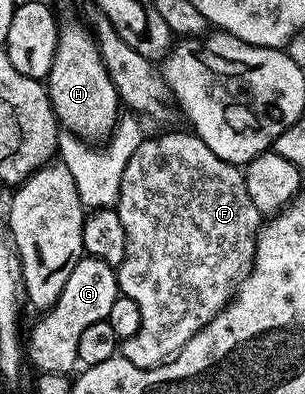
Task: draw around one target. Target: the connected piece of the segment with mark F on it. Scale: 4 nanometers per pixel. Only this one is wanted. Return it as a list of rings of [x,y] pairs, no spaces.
[[[163,132],[160,138],[144,137],[143,143],[137,148],[137,152],[133,152],[133,156],[129,156],[129,164],[125,166],[125,172],[121,176],[121,188],[117,203],[127,241],[125,260],[117,267],[119,289],[123,296],[129,297],[137,304],[141,312],[140,330],[133,337],[121,342],[121,357],[142,370],[159,366],[167,359],[175,357],[179,353],[179,349],[189,339],[197,332],[201,332],[201,328],[205,328],[205,324],[209,324],[209,320],[213,320],[213,316],[217,316],[227,307],[239,283],[251,270],[261,229],[261,216],[257,212],[257,208],[253,208],[253,200],[249,200],[249,192],[245,188],[245,180],[243,179],[243,170],[231,162],[221,160],[221,156],[214,154],[194,132],[186,132],[187,134],[171,133],[175,132]]]

